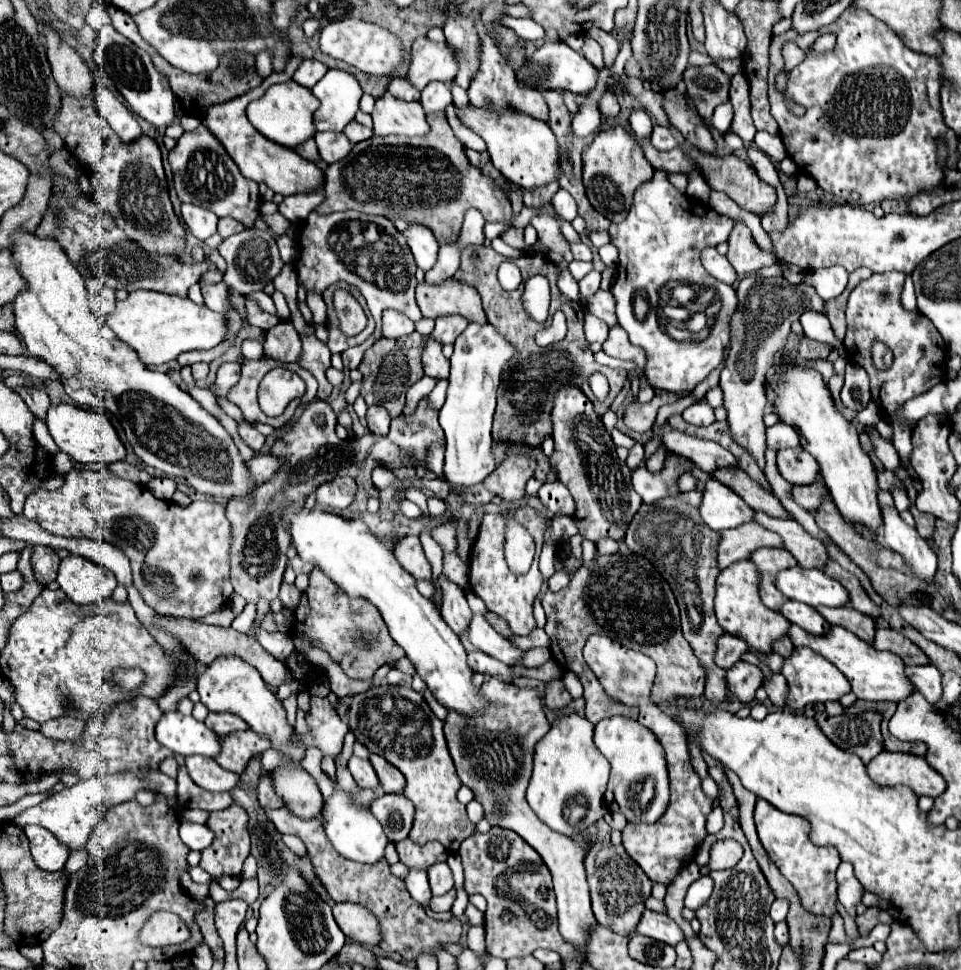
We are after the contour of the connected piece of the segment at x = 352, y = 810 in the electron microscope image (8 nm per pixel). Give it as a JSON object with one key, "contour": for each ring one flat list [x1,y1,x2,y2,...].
{"contour":[[335,791,329,801,323,805,323,815,325,815,325,833,333,847,345,855,347,859,361,861,361,863,377,863,385,857,385,847,387,847,387,835,383,833,381,823,371,815,371,811,361,811,353,805,349,795,343,791]]}

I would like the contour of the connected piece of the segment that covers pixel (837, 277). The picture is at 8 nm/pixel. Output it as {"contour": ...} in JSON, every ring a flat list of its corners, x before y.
{"contour":[[837,265,827,269,817,269,805,275,805,283,811,285,821,299,831,301,843,293,847,285,847,271]]}

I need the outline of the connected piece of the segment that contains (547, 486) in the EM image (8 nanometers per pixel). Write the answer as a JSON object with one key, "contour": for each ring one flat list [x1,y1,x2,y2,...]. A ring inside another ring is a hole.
{"contour":[[545,481,539,489,539,499,551,515,575,515,575,501,569,495,569,489,559,481]]}

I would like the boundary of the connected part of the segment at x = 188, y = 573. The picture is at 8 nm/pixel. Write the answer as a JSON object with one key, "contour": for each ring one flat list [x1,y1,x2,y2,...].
{"contour":[[71,469,63,487,55,491,35,491,25,501,23,517,33,519,45,531,59,537,89,537,95,541,117,543,131,559,133,585,143,601,161,616,203,619,227,605,233,595,229,579,229,553,231,553,231,523,225,517,225,503,217,499,199,499,187,507,153,497,145,485,109,475,107,469]]}

